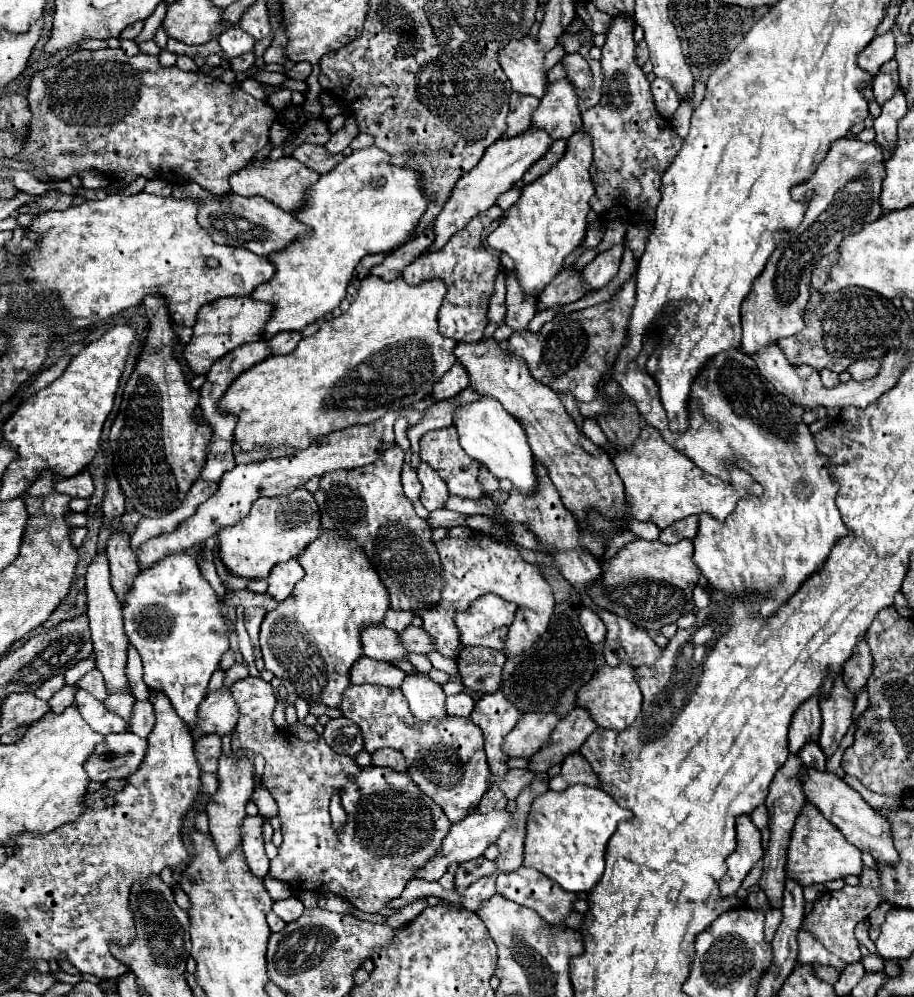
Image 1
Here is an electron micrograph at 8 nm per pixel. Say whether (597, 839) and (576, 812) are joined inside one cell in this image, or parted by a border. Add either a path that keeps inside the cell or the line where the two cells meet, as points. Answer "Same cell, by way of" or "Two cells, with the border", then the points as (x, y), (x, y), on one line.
Same cell, by way of (603, 836), (585, 812)

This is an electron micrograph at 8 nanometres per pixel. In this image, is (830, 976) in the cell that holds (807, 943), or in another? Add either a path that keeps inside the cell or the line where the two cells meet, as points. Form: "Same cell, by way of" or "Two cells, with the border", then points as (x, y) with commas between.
Two cells, with the border (813, 965), (821, 964), (823, 966), (835, 967), (835, 969), (840, 974)

